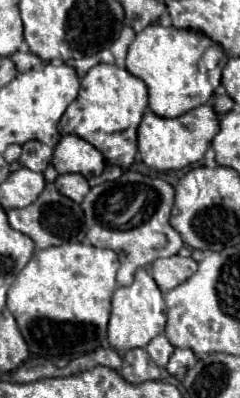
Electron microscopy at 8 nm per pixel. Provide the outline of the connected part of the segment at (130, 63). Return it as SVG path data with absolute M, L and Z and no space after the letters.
M158 23L148 25L138 33L134 43L128 47L126 69L148 85L148 101L150 101L148 107L158 117L180 117L208 103L210 95L214 93L214 87L210 85L208 77L200 73L198 59L210 45L216 43L204 33L190 29L162 27Z

